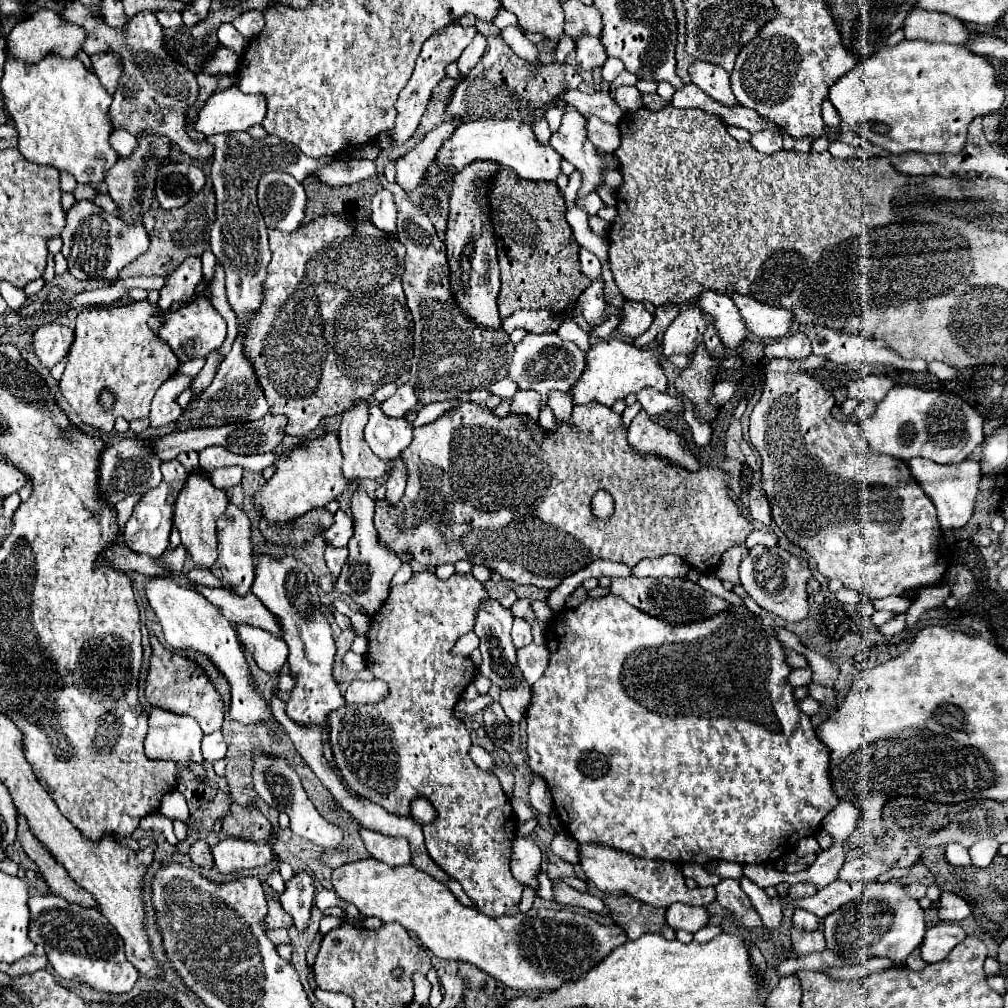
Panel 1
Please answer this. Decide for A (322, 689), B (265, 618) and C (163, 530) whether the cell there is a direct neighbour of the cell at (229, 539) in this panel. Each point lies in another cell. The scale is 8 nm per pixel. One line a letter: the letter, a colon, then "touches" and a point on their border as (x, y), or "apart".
A: touches (254, 573)
B: touches (242, 594)
C: apart

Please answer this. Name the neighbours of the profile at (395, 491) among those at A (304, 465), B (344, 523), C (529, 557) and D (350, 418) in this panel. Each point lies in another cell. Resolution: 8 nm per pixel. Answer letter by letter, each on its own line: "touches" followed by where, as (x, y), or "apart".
A: apart
B: apart
C: touches (405, 485)
D: touches (392, 467)

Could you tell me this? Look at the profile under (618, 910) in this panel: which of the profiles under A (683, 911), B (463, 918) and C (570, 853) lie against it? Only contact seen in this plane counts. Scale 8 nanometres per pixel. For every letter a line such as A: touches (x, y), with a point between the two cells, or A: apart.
A: touches (667, 921)
B: touches (621, 928)
C: apart

